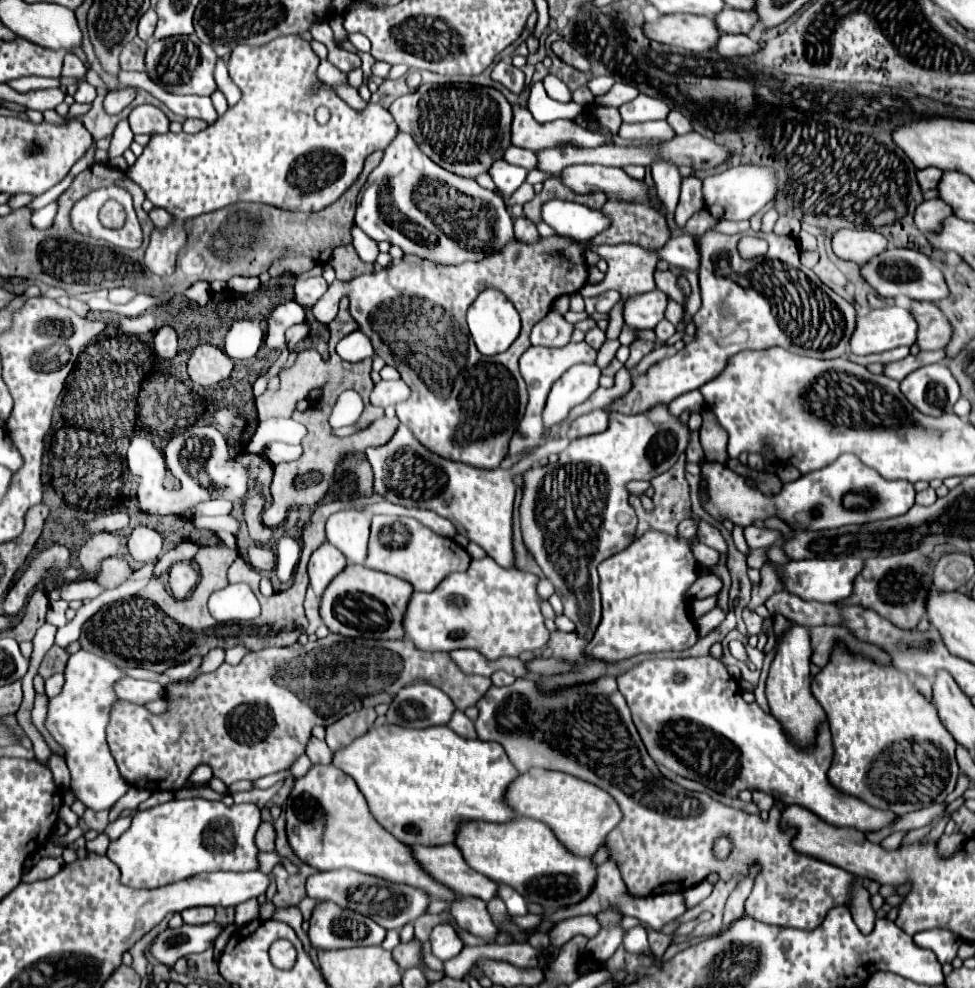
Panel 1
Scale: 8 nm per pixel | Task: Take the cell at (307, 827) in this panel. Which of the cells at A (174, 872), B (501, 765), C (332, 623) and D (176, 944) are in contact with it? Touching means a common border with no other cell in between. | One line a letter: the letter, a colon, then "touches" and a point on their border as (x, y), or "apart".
A: apart
B: touches (368, 806)
C: apart
D: apart

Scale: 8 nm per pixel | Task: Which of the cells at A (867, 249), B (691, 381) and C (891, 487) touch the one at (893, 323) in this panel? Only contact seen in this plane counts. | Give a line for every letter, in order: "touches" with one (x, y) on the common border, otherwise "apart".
A: apart
B: touches (852, 332)
C: apart

